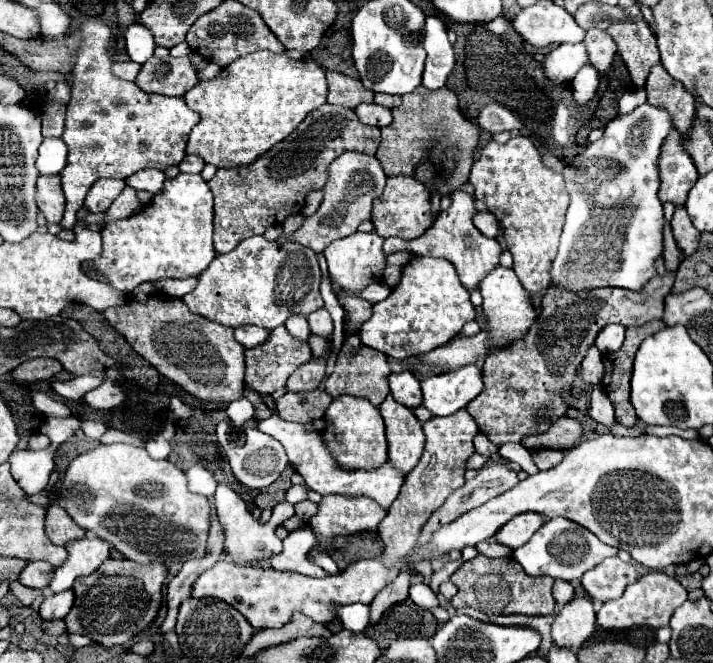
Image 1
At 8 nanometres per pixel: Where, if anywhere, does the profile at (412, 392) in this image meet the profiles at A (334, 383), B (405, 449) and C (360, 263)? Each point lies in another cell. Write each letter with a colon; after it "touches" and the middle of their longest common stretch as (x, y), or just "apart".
A: touches (388, 383)
B: touches (400, 402)
C: apart

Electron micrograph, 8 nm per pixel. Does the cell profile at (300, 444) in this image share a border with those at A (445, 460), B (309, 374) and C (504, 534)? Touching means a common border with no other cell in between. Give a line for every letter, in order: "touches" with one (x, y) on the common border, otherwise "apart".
A: touches (398, 494)
B: apart
C: apart

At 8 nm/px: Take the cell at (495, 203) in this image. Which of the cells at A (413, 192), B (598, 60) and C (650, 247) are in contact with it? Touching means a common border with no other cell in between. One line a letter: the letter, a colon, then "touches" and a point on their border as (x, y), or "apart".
A: apart
B: apart
C: touches (561, 228)

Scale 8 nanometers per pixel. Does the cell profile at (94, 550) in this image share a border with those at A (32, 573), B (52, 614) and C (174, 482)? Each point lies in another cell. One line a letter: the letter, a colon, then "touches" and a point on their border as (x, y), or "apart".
A: touches (51, 577)
B: touches (63, 590)
C: touches (102, 539)

